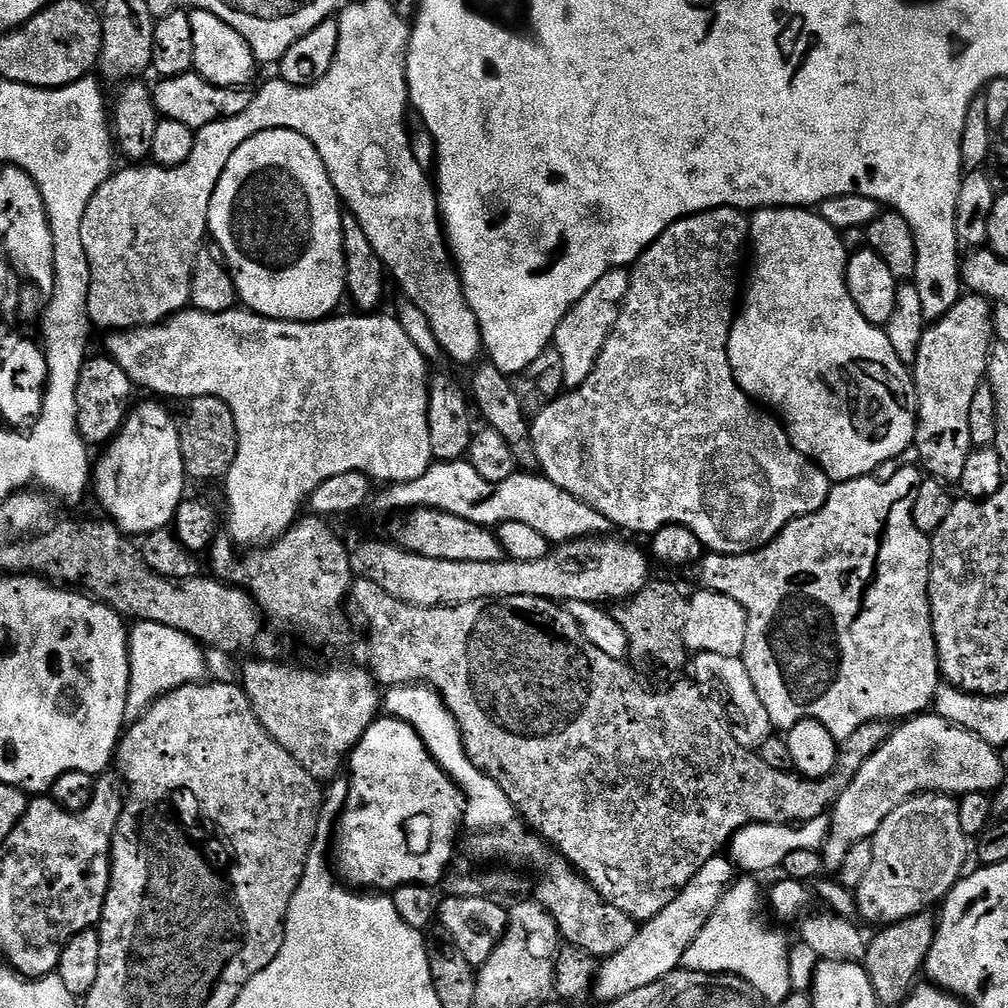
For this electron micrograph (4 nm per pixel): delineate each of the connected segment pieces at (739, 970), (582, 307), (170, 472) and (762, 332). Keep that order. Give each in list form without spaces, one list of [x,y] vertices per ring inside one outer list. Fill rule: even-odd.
[[[737,879],[725,892],[716,909],[712,911],[712,916],[702,926],[698,938],[694,938],[690,950],[686,950],[683,967],[689,972],[719,972],[742,978],[760,996],[761,1001],[768,1003],[769,1000],[772,1006],[778,1006],[793,993],[790,986],[790,958],[788,957],[790,940],[787,940],[782,933],[767,928],[762,921],[756,920],[760,916],[760,888],[752,881],[755,879],[740,879]]]
[[[612,268],[562,318],[562,322],[556,331],[554,351],[560,356],[562,370],[564,371],[564,388],[571,390],[582,386],[586,378],[594,370],[598,358],[604,349],[604,343],[608,341],[608,335],[614,330],[614,326],[620,317],[625,298],[632,285],[631,275],[624,268]]]
[[[138,404],[129,411],[128,419],[120,431],[103,449],[104,457],[98,462],[96,460],[94,464],[94,490],[96,486],[96,496],[108,515],[105,517],[132,538],[143,538],[159,528],[168,528],[176,517],[178,506],[186,498],[186,475],[180,441],[181,425],[160,404]]]
[[[766,208],[757,211],[751,217],[746,236],[750,241],[750,256],[752,252],[752,277],[748,280],[748,289],[745,292],[743,289],[742,303],[735,313],[728,339],[728,357],[738,386],[747,396],[751,396],[753,401],[770,406],[771,411],[788,429],[790,442],[807,460],[820,465],[820,469],[828,475],[829,480],[843,482],[857,480],[859,476],[872,476],[875,468],[890,463],[895,456],[900,456],[907,448],[909,451],[913,447],[918,415],[916,385],[912,379],[909,365],[902,363],[898,354],[894,354],[894,346],[890,346],[887,331],[883,327],[866,322],[866,318],[862,318],[862,310],[858,310],[858,306],[854,306],[854,298],[850,298],[850,290],[846,286],[846,270],[850,253],[842,246],[840,232],[812,210]]]

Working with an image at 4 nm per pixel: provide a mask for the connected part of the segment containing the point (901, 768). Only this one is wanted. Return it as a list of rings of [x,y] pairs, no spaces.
[[[935,714],[914,716],[905,719],[901,724],[904,725],[893,731],[888,741],[865,762],[862,770],[858,770],[858,774],[848,783],[846,790],[834,801],[834,807],[830,812],[832,832],[822,849],[824,867],[829,873],[831,871],[832,874],[839,873],[850,848],[855,843],[871,840],[882,826],[884,819],[898,805],[911,800],[913,796],[925,792],[951,794],[956,798],[965,796],[967,792],[992,794],[999,789],[1000,781],[1005,779],[1006,770],[1000,765],[1000,752],[974,733],[967,732],[965,728],[955,728],[952,724],[947,724],[941,716]]]

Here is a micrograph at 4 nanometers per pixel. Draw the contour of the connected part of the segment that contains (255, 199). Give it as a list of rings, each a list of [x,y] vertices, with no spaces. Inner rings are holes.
[[[271,128],[265,132],[254,134],[226,162],[226,170],[218,178],[218,186],[212,195],[210,210],[208,211],[208,231],[211,239],[216,239],[215,247],[218,249],[223,261],[232,273],[232,281],[236,284],[236,294],[239,303],[249,312],[256,312],[259,316],[265,316],[271,320],[327,320],[337,311],[336,308],[346,296],[344,282],[344,247],[342,246],[342,205],[340,197],[336,194],[336,188],[330,182],[330,174],[326,174],[326,166],[322,166],[322,158],[318,150],[302,134],[285,128]]]

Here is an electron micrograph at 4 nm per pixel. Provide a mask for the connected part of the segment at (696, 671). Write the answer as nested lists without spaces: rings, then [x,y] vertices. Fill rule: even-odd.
[[[697,652],[691,661],[690,672],[691,668],[695,683],[701,689],[711,693],[713,697],[716,695],[720,699],[725,712],[723,715],[730,725],[732,737],[741,746],[753,750],[759,749],[762,741],[767,736],[773,735],[774,729],[770,722],[770,714],[766,714],[766,706],[762,706],[762,698],[758,698],[758,690],[754,690],[754,682],[750,682],[750,674],[741,657],[726,658],[726,654]]]

